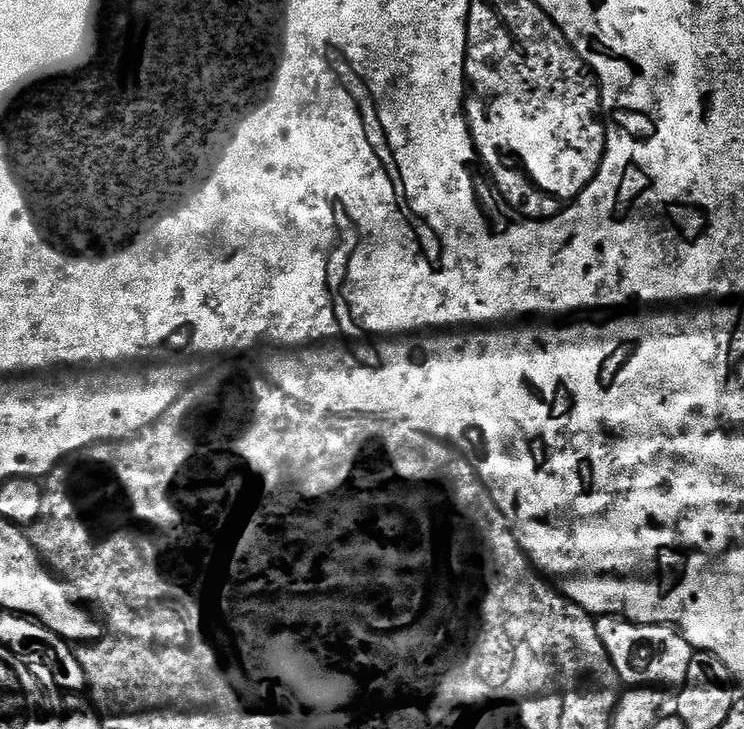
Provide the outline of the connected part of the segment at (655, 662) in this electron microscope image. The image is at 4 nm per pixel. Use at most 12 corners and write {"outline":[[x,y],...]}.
{"outline":[[596,620],[621,685],[676,690],[694,650],[667,624]]}

